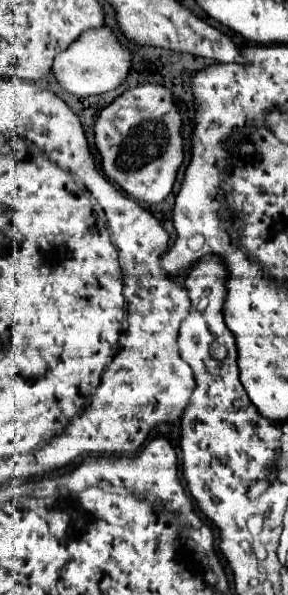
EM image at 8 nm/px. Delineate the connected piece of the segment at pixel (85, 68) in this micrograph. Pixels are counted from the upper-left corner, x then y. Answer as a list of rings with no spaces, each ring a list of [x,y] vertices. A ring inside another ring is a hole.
[[[103,25],[99,29],[89,29],[89,31],[81,33],[81,37],[77,41],[73,41],[69,45],[69,49],[61,51],[55,57],[53,73],[59,81],[59,85],[77,97],[101,95],[101,93],[107,93],[107,91],[119,87],[127,79],[127,75],[131,71],[131,59],[133,59],[131,51],[119,41],[115,31],[107,25]]]

